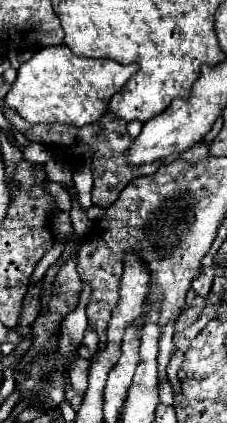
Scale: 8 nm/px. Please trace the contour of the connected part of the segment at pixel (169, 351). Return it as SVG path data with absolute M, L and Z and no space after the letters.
M175 321L169 322L161 331L157 359L158 374L160 374L160 376L164 376L164 374L166 374L167 366L175 349L173 343L173 335L175 333L174 323Z

